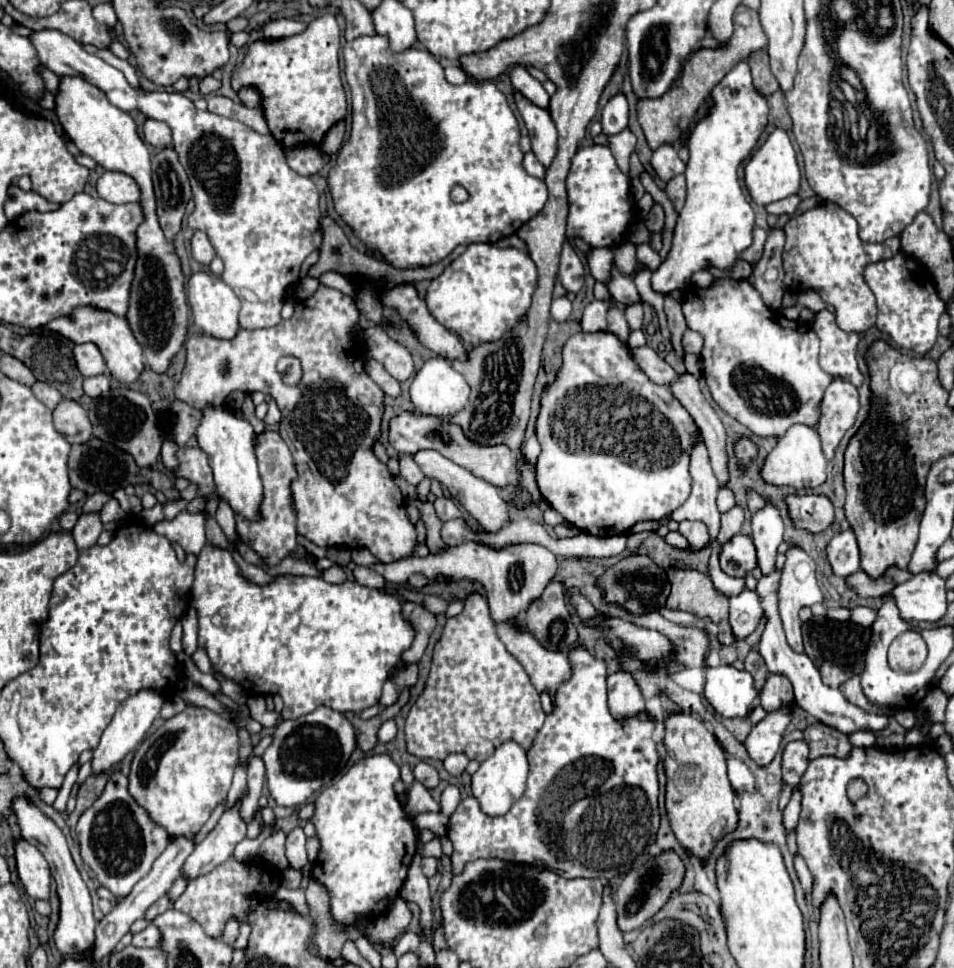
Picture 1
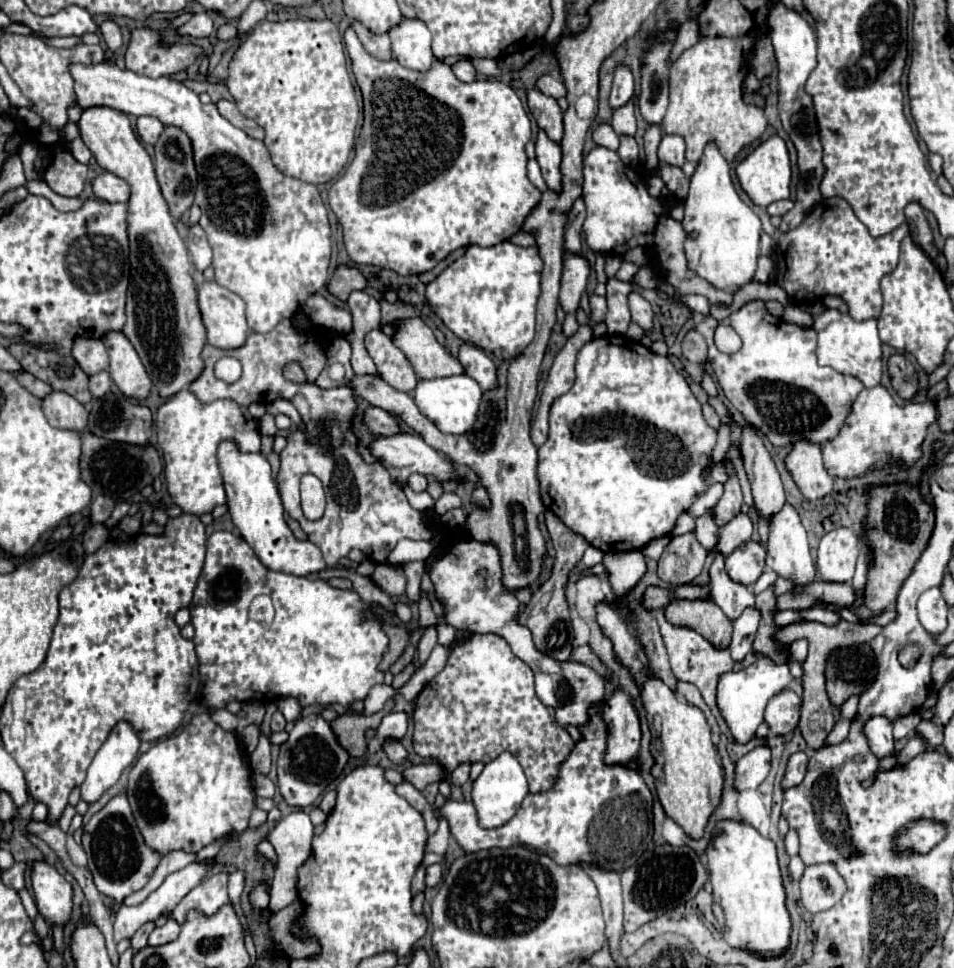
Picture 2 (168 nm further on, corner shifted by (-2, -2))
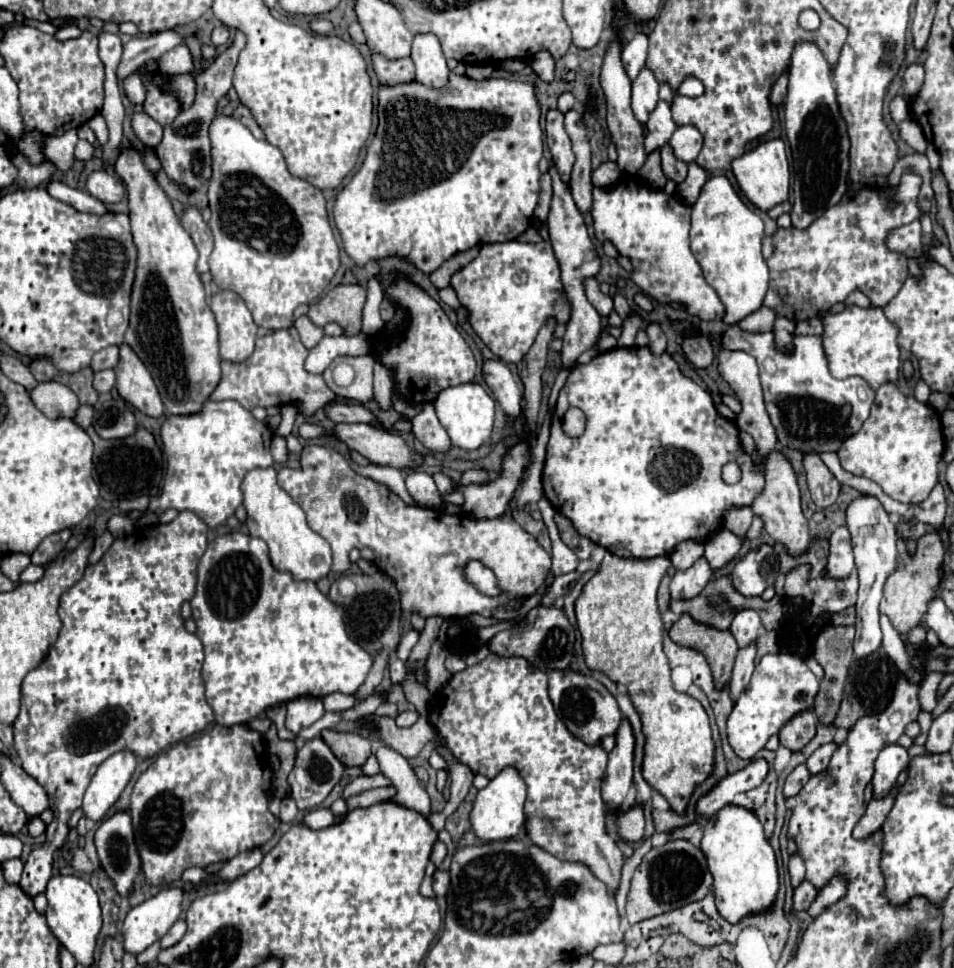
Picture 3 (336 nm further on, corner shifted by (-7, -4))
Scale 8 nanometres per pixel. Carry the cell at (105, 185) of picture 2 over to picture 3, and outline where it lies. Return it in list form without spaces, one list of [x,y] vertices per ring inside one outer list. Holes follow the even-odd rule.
[[[106,170],[92,172],[86,180],[86,190],[88,190],[88,194],[92,194],[94,198],[98,198],[104,204],[120,202],[124,198],[124,192],[126,192],[122,180],[108,174]]]

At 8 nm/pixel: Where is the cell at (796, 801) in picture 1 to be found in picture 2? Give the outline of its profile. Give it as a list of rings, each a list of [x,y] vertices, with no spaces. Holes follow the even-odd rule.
[[[789,828],[787,836],[785,836],[785,848],[787,848],[789,856],[795,856],[797,850],[799,850],[799,836],[797,836],[797,832],[793,828]]]

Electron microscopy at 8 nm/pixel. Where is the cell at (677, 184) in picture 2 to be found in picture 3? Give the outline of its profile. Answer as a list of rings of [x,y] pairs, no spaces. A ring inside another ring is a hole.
[[[664,144],[664,146],[660,148],[660,154],[662,154],[662,170],[664,170],[664,174],[666,174],[670,180],[674,180],[676,184],[684,182],[688,164],[682,162],[682,160],[678,160],[678,158],[672,154],[672,148],[670,148],[668,144]]]

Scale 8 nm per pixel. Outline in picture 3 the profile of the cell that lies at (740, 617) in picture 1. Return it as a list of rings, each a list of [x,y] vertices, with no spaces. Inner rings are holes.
[[[756,644],[738,652],[734,672],[732,672],[732,680],[730,680],[730,698],[732,698],[732,702],[738,700],[738,696],[742,694],[742,690],[750,682],[750,676],[752,676],[752,670],[754,670],[754,656],[756,656]]]

